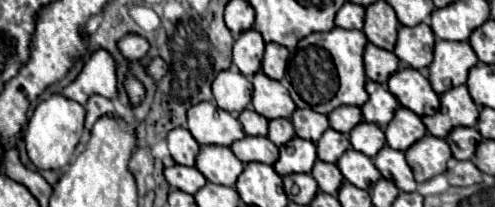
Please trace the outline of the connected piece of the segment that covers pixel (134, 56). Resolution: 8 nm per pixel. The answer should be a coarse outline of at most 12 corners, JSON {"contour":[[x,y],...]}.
{"contour":[[138,34],[118,40],[120,54],[138,62],[148,54],[150,44]]}

